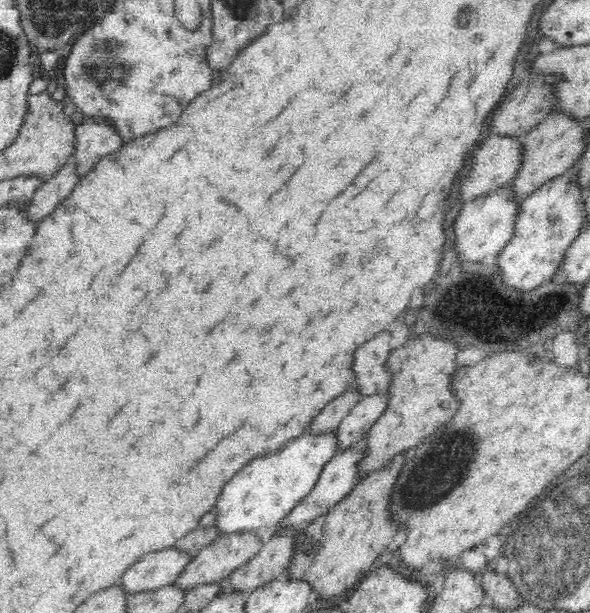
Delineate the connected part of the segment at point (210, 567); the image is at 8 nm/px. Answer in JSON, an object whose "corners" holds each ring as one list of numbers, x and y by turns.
{"corners":[[254,532,220,535,191,556,178,578,174,579,173,585,182,591,189,591,200,584,216,583,240,566,244,566,255,554,258,554,261,546,260,538]]}

